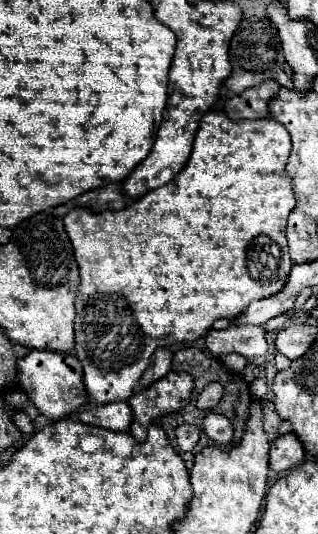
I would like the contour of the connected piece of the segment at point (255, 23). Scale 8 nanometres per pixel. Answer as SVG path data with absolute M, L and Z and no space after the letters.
M245 18L233 40L231 40L231 48L229 48L229 58L231 58L231 66L233 66L233 74L227 78L225 86L239 94L251 86L261 84L263 80L275 80L281 86L293 90L293 80L285 74L283 64L285 64L285 56L283 56L283 48L281 48L281 40L277 34L277 28L271 24L269 18Z

